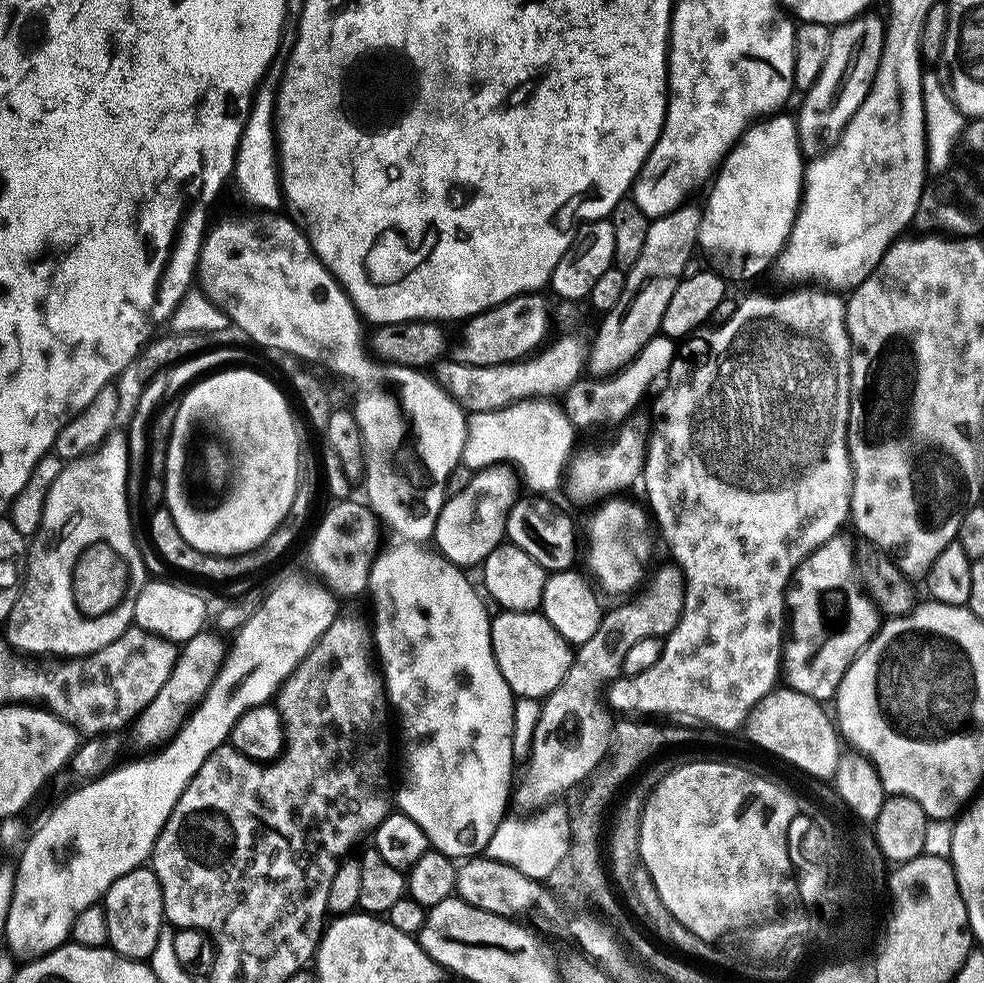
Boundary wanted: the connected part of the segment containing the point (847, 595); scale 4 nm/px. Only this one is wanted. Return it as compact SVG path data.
M833 538L821 548L806 557L796 567L784 594L786 609L786 639L782 649L782 676L787 687L806 694L821 702L828 702L840 689L846 670L856 660L856 655L872 641L872 635L882 623L881 613L868 599L863 587L857 583L858 577L852 559L852 544L849 541Z

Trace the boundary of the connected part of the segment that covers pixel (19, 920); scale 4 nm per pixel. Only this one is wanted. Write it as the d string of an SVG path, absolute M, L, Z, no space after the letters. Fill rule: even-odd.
M288 576L285 580L280 580L272 589L267 589L263 602L258 606L258 610L254 610L251 618L244 623L242 627L235 633L236 642L234 648L229 649L228 655L225 657L225 663L221 671L216 675L215 682L211 686L211 690L204 696L204 699L193 709L192 715L185 721L183 727L176 732L176 735L166 744L161 747L159 751L149 760L142 760L122 768L116 768L113 772L105 771L103 774L97 775L97 780L92 780L89 784L84 784L81 788L76 788L52 813L48 816L48 821L33 834L32 837L27 837L28 845L24 848L24 853L20 856L20 864L15 865L16 881L14 882L14 894L10 902L10 910L6 918L6 926L2 930L2 936L8 939L7 951L13 957L19 958L35 958L44 956L47 952L53 952L55 948L60 947L71 937L72 927L74 926L74 918L78 918L78 914L82 914L82 910L86 910L91 904L100 904L104 899L104 895L110 890L110 886L118 878L122 878L122 874L126 874L130 870L141 867L151 857L152 847L156 844L158 834L162 830L162 826L166 822L166 818L170 818L170 814L174 810L174 806L178 802L178 798L182 794L182 790L186 788L190 782L190 778L194 776L200 769L202 762L206 760L208 755L214 751L215 748L221 747L229 739L231 735L232 723L245 708L256 707L259 704L267 704L277 695L280 684L283 683L285 677L289 675L300 664L302 658L306 656L311 648L313 648L318 638L323 632L328 629L330 622L334 622L338 615L336 603L337 597L334 595L331 588L325 586L323 583L315 584L312 580L307 580L304 576Z

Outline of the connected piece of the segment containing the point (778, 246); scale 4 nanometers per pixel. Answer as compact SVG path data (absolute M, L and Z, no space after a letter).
M773 114L757 122L740 137L740 141L724 157L723 164L711 181L712 193L709 194L708 201L702 204L698 244L701 249L708 251L713 264L711 267L728 282L752 280L775 265L794 226L796 212L800 209L806 160L802 155L796 121L791 115L784 115Z

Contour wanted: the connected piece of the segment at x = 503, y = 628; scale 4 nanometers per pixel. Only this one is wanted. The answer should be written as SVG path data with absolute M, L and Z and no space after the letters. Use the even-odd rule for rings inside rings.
M500 610L497 613L492 616L492 649L498 670L502 670L502 678L506 678L512 695L525 700L540 700L548 696L564 681L570 670L573 645L564 640L539 611Z

